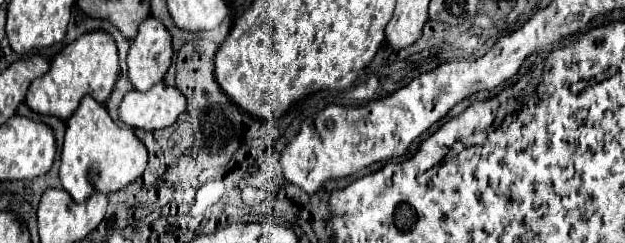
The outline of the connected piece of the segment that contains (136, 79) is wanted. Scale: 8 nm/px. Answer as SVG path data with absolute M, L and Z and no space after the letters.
M157 18L143 20L127 54L129 80L135 90L145 92L153 84L161 82L169 70L171 56L171 36L165 30L163 22Z

